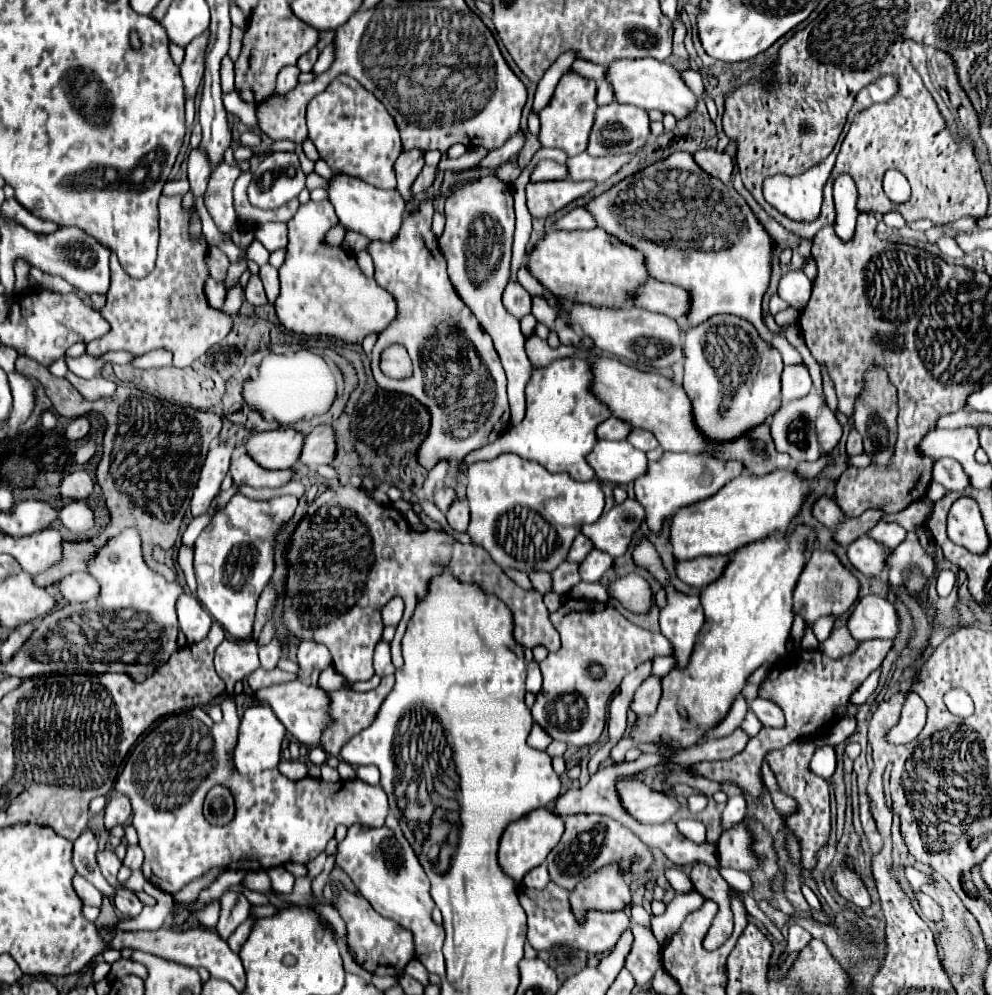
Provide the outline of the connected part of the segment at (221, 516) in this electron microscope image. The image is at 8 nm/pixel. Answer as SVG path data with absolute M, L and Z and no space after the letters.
M237 493L211 517L209 525L195 541L197 599L235 639L245 641L251 637L257 599L275 571L275 537L291 521L295 507L297 497L291 495L271 501L253 501Z

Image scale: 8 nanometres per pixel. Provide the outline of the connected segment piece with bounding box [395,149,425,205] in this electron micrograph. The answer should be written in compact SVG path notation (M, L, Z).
M415 149L401 153L401 157L395 163L395 171L397 171L397 191L403 195L405 205L413 201L411 185L413 185L413 181L419 175L419 171L421 171L423 165L425 165L423 151L415 151Z

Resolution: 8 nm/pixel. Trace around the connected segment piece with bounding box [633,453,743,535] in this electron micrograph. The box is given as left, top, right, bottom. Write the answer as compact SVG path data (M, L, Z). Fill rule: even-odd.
M663 453L661 461L649 463L649 473L635 481L635 497L647 511L647 525L651 533L659 535L673 519L673 515L687 505L699 503L715 495L725 483L741 475L743 469L735 461L713 461L713 457L689 457L689 453Z

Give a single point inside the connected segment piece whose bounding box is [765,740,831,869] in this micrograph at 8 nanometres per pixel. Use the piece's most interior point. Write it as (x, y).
(811, 823)

